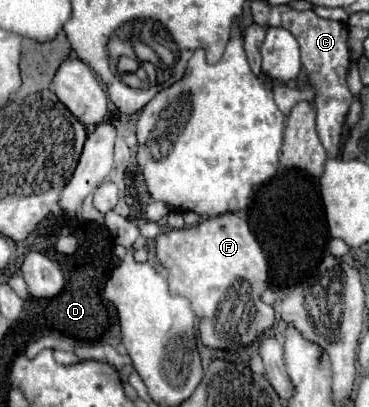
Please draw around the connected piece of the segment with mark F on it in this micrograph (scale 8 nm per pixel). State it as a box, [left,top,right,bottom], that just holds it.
[157,212,275,352]

